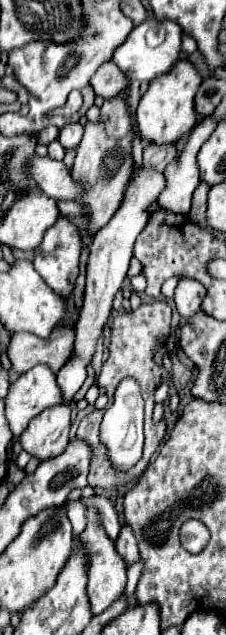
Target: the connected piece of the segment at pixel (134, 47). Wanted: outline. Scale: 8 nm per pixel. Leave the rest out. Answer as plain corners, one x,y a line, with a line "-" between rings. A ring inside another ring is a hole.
146,20
138,26
132,28
132,32
128,34
126,42
122,42
122,46
118,46
118,50
114,50
112,54
112,62
126,74
126,78
132,80
140,80
140,82
150,82
162,74
166,74
172,64
180,58
180,36
182,36
182,28
174,22
162,22
162,20

